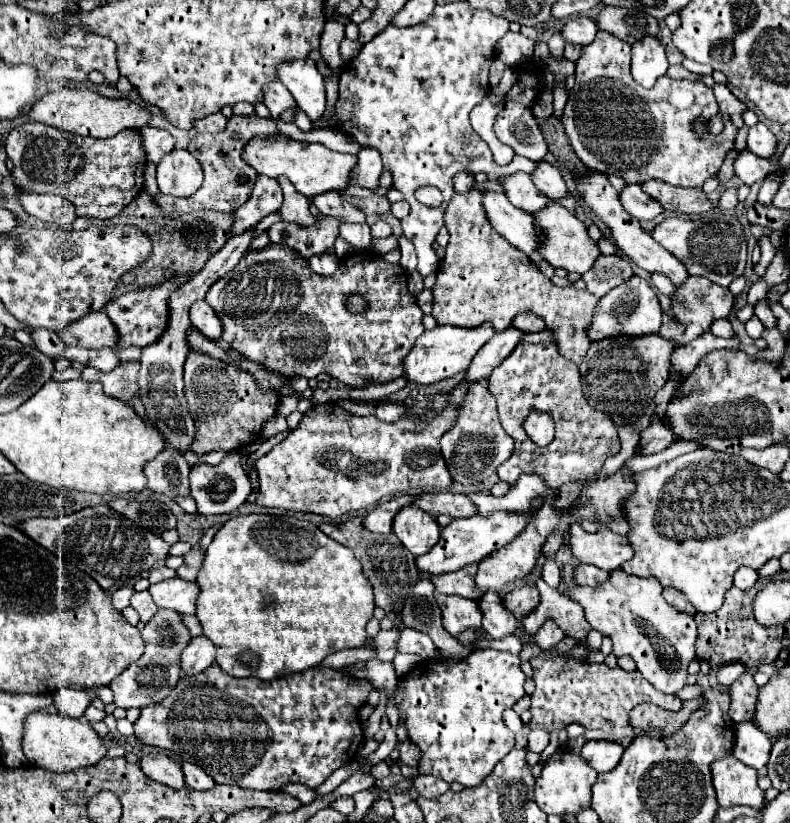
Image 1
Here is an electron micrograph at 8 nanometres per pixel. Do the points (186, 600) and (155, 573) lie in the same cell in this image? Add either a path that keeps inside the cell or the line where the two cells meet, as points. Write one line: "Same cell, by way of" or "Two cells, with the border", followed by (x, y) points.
Two cells, with the border (151, 585), (177, 577)

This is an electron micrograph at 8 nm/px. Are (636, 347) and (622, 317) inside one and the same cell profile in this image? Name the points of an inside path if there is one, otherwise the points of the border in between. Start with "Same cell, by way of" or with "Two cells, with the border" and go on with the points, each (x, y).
Two cells, with the border (591, 343), (601, 343), (602, 340), (618, 339), (619, 337), (624, 336), (640, 337), (647, 335), (658, 335)

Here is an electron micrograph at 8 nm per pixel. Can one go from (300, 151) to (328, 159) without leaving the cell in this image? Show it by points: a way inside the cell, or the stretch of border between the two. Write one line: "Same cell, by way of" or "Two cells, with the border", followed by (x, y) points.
Same cell, by way of (315, 155)

